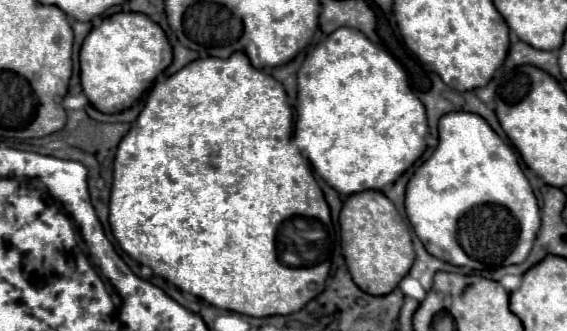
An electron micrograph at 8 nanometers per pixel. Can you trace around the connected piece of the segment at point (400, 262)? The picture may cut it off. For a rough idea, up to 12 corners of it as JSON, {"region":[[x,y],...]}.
{"region":[[382,192],[340,212],[352,280],[390,294],[414,262],[410,230]]}

